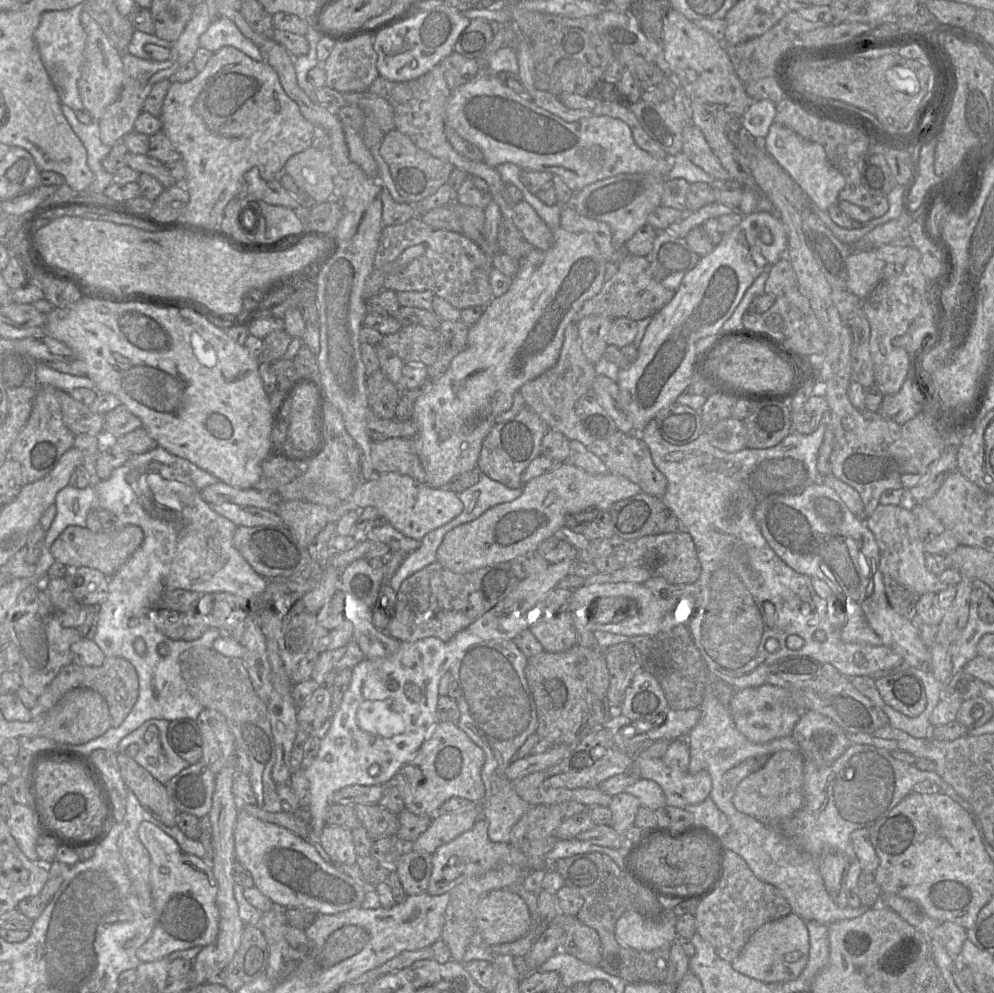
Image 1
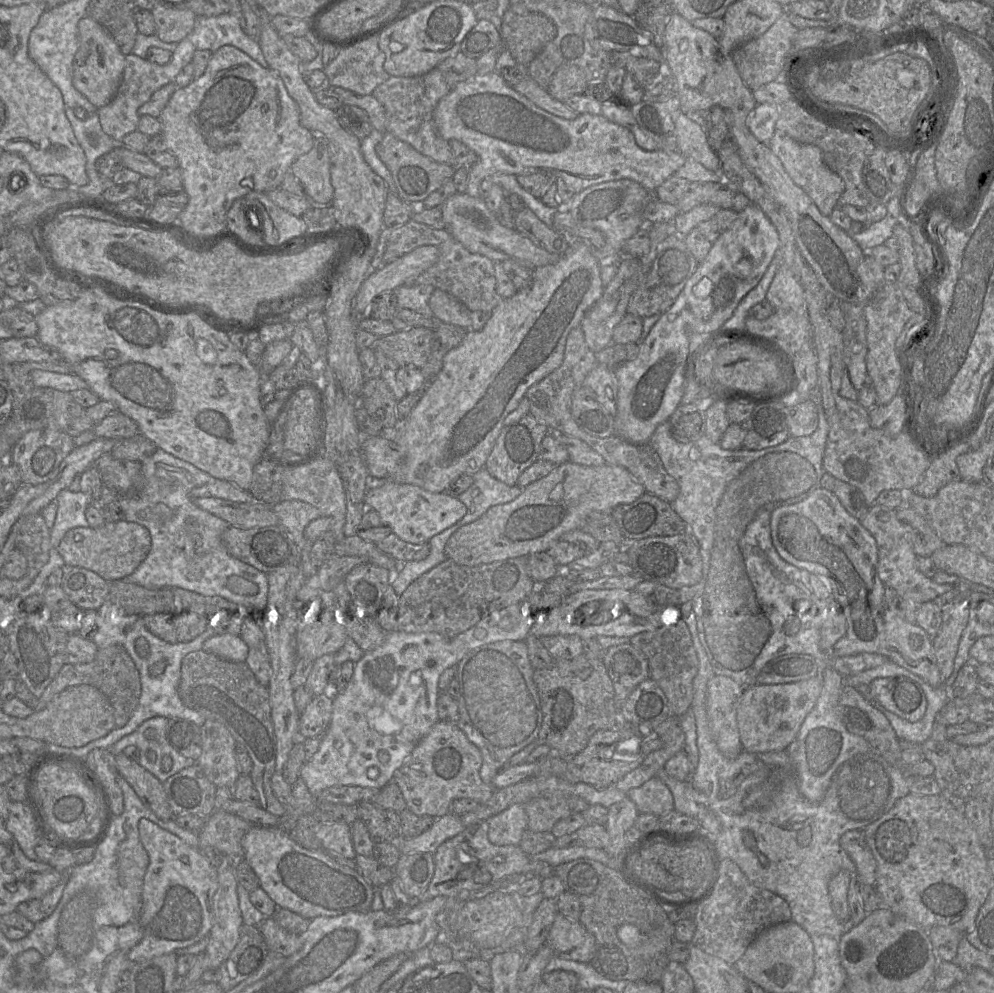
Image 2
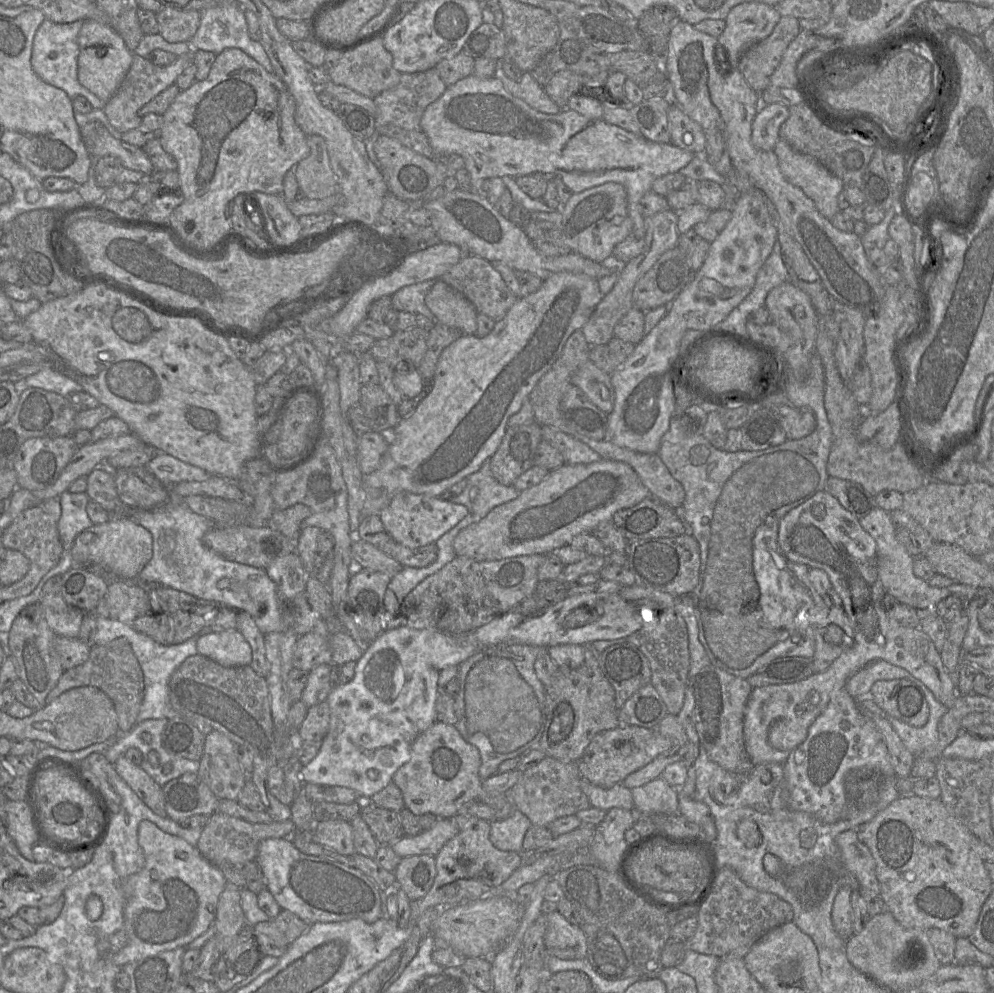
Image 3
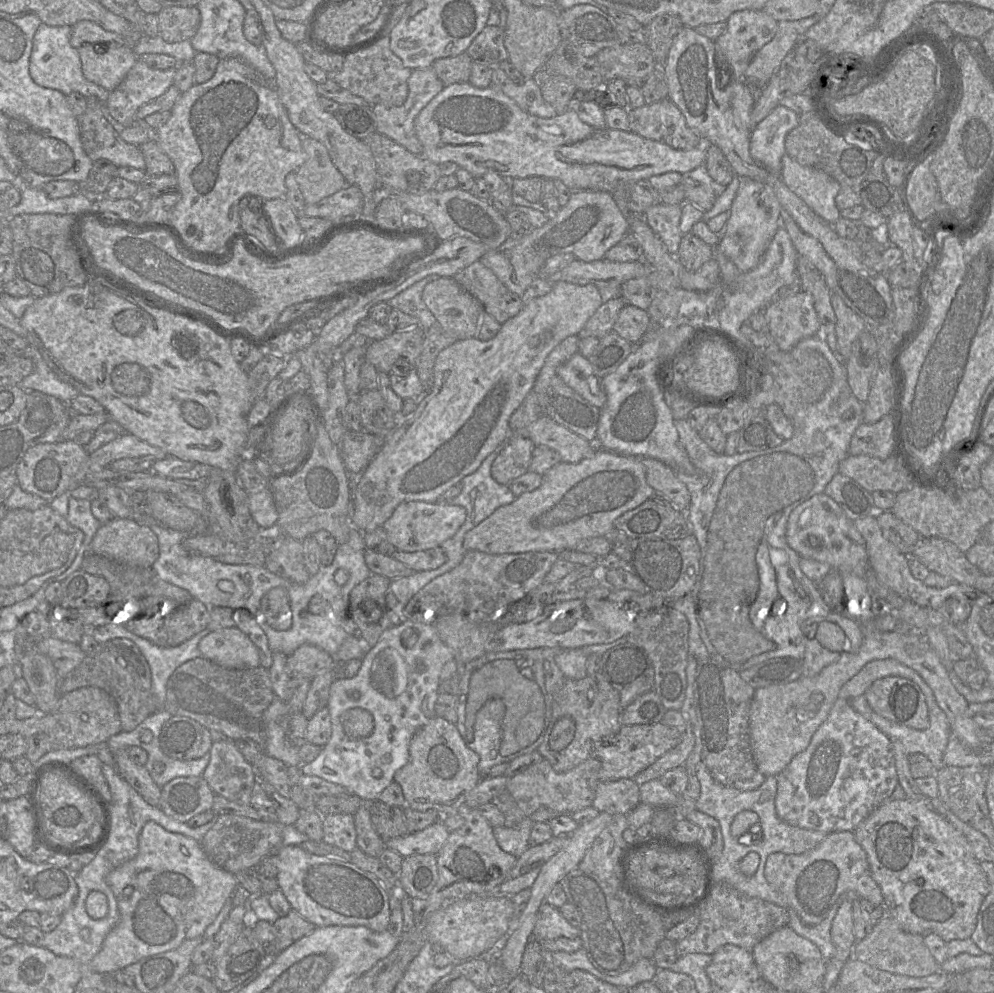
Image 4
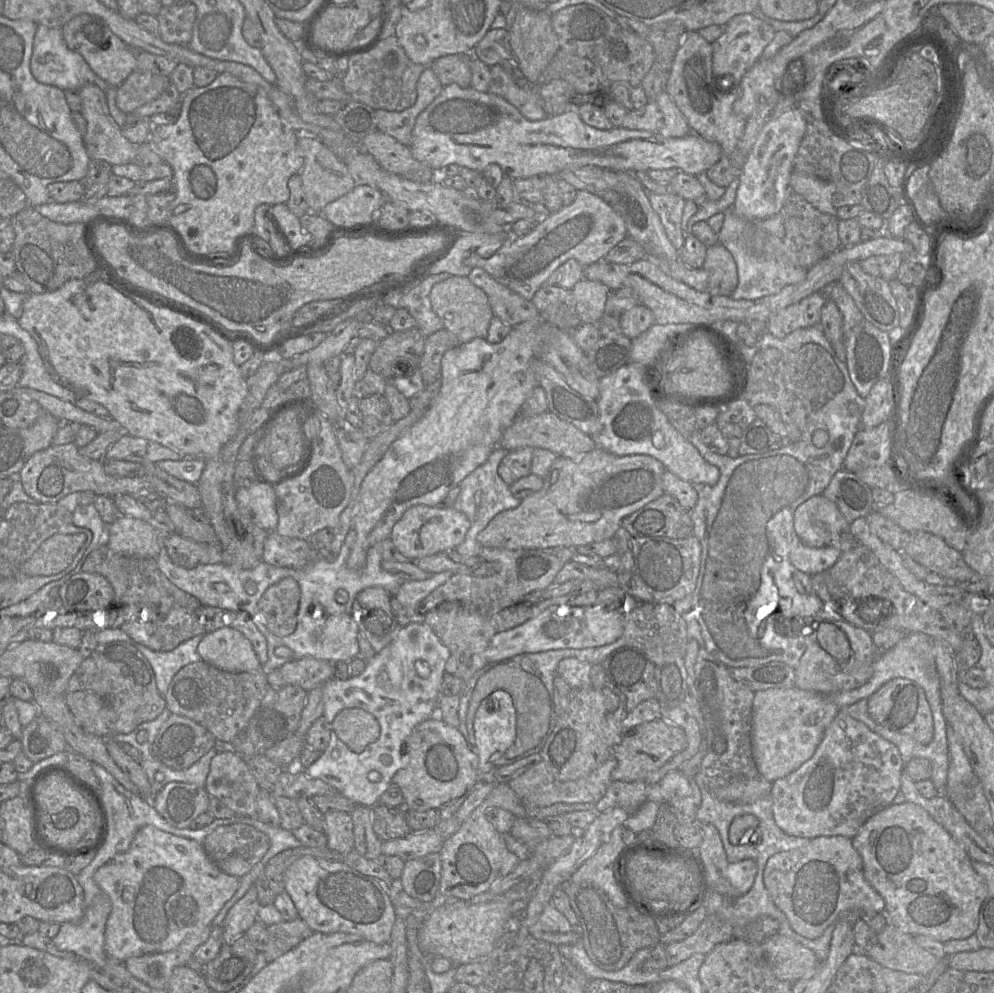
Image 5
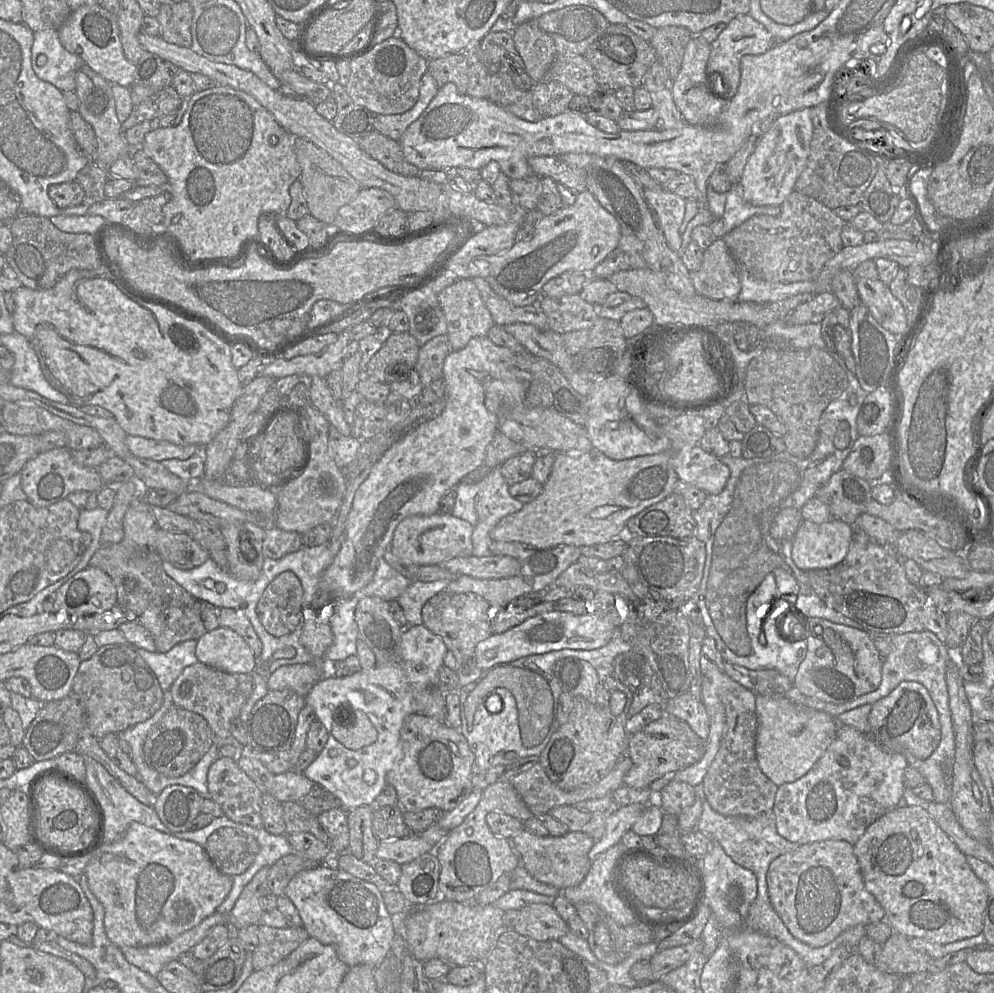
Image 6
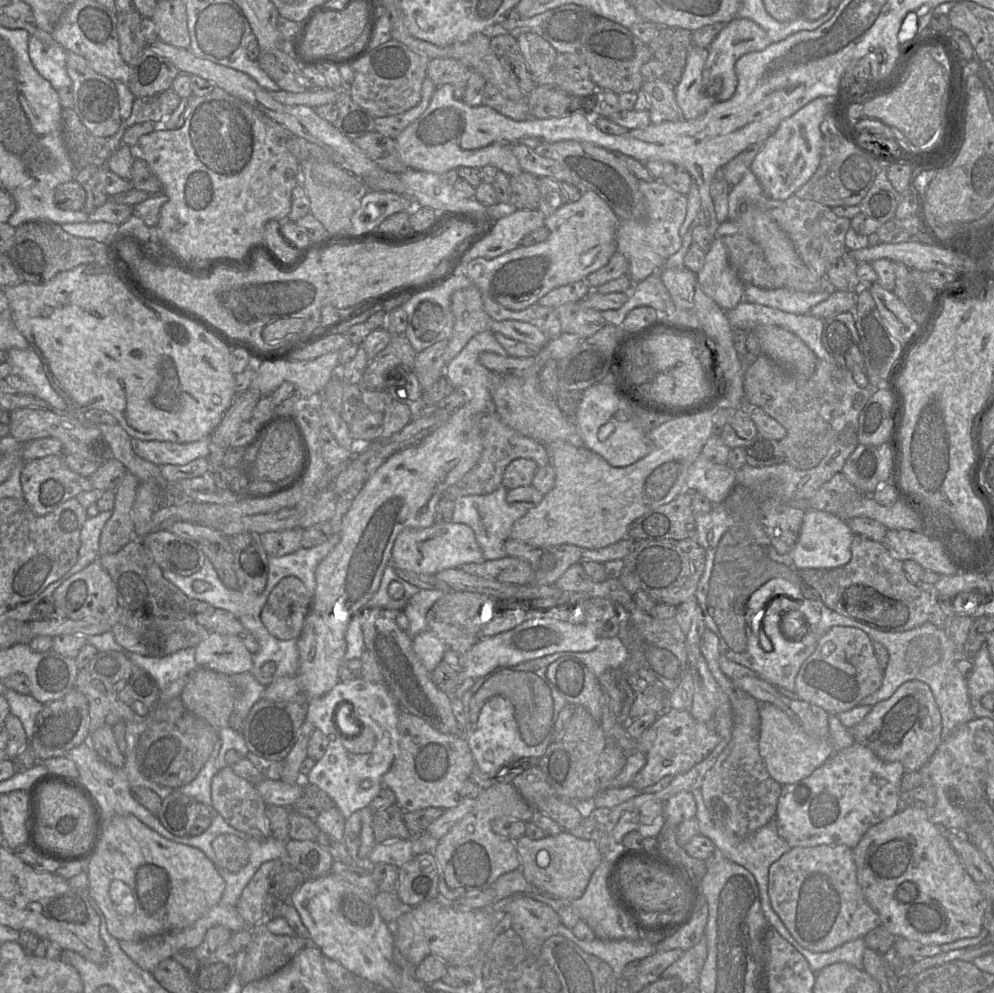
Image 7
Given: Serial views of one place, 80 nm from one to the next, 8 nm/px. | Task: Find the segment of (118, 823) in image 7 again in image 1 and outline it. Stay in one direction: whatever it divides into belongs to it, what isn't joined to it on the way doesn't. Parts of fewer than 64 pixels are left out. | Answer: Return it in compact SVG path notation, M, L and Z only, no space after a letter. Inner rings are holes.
M142 821L139 824L138 836L150 855L149 879L156 921L150 938L137 949L137 958L141 963L152 962L167 958L169 954L175 951L212 944L219 932L219 910L216 905L218 885L209 862L182 851L174 838L149 821Z

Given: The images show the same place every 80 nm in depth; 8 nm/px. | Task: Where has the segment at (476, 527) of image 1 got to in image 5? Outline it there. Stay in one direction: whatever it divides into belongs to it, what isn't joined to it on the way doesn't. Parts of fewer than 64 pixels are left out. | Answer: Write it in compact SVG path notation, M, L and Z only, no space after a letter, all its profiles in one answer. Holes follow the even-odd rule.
M595 447L592 451L587 454L579 457L578 459L570 459L566 457L557 457L555 462L550 467L548 473L543 478L542 488L523 498L520 501L520 504L513 509L508 509L497 514L488 525L477 535L477 541L484 547L496 547L504 548L509 550L520 550L520 549L546 549L553 547L567 547L567 548L576 548L579 546L601 542L603 540L613 538L618 531L620 530L622 520L628 515L632 514L636 510L645 506L647 503L653 501L659 496L663 495L663 484L662 484L662 474L664 473L665 468L663 464L649 456L644 454L635 454L635 455L626 455L626 456L616 456L613 455L602 448Z

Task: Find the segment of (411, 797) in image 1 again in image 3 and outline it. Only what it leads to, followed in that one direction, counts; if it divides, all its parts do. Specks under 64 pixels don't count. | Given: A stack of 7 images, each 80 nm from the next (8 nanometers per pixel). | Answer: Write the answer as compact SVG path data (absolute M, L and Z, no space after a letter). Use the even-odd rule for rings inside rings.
M435 721L414 740L409 761L396 771L393 782L402 792L405 808L414 815L453 818L464 804L480 801L494 810L496 819L510 817L515 810L514 805L506 795L491 794L483 789L480 766L478 749L462 737L456 726Z

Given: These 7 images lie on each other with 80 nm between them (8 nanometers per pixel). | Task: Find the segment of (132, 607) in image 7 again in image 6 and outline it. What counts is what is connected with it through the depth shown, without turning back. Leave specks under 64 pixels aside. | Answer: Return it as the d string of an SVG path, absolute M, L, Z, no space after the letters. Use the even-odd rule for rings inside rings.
M121 542L101 545L92 556L89 566L100 568L111 577L117 590L117 604L128 617L136 619L150 632L158 652L167 652L178 643L198 640L207 630L201 620L199 601L165 573L162 563L163 560L154 549Z

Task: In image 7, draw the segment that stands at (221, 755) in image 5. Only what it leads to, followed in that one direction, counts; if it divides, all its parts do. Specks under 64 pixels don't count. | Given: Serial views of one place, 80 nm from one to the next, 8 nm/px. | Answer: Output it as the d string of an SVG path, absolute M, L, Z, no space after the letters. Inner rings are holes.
M232 765L220 769L211 782L212 805L228 824L258 840L271 837L271 828L266 815L267 804L255 785L238 776Z

